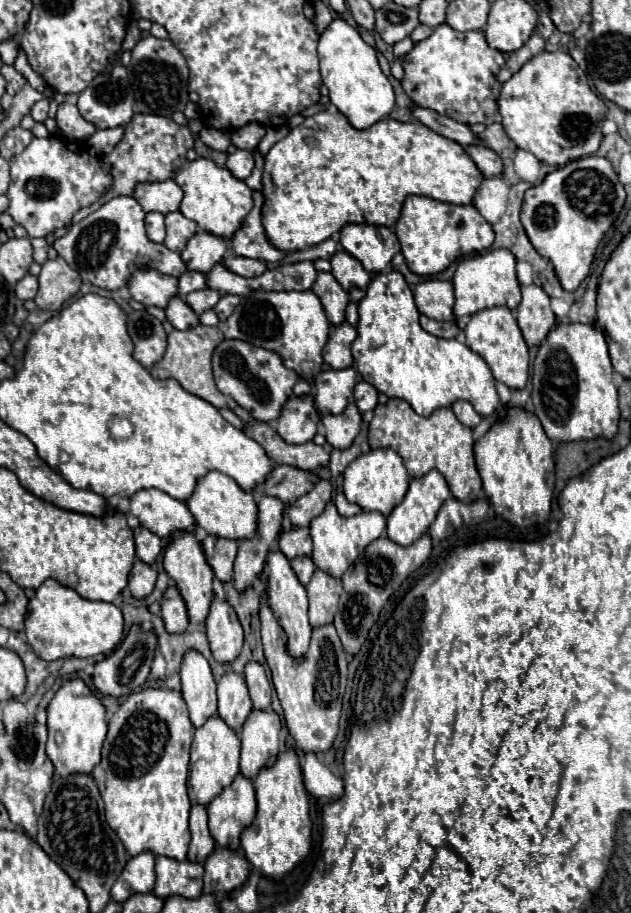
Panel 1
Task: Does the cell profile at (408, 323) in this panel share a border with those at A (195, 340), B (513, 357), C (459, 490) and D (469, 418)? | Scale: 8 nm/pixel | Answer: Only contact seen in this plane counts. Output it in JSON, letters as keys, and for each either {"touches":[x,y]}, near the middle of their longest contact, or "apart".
{"A":"apart","B":{"touches":[481,357]},"C":{"touches":[413,408]},"D":{"touches":[472,406]}}

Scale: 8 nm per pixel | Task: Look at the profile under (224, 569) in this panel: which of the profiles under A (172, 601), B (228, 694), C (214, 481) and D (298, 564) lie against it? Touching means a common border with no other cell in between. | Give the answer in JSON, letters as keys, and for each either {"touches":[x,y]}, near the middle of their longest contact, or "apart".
{"A":"apart","B":"apart","C":{"touches":[221,537]},"D":"apart"}

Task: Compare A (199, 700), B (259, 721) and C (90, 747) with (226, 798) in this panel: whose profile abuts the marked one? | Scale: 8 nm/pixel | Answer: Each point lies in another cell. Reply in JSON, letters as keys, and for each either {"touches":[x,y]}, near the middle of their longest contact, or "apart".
{"A":"apart","B":{"touches":[245,776]},"C":"apart"}

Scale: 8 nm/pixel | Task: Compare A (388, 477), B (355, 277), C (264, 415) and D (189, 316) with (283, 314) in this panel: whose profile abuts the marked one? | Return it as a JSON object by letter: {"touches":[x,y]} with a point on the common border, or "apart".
{"A":"apart","B":"apart","C":{"touches":[269,351]},"D":"apart"}

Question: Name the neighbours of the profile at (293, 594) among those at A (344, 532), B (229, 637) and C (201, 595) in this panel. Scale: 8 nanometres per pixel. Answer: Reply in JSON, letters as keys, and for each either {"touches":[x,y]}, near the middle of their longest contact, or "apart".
{"A":"apart","B":"apart","C":"apart"}

